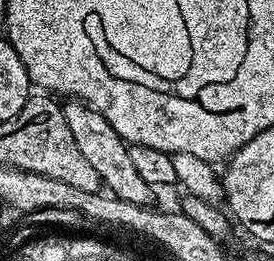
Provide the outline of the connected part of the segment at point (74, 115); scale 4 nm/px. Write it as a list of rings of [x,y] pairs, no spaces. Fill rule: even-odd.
[[[70,100],[63,107],[63,115],[66,116],[70,132],[73,133],[74,142],[81,149],[82,156],[93,166],[94,172],[98,172],[101,187],[113,198],[120,198],[129,204],[151,207],[154,202],[154,188],[146,184],[146,180],[142,180],[141,174],[134,168],[130,161],[129,143],[122,136],[118,136],[114,128],[110,128],[110,120],[106,120],[102,112],[91,109],[83,102]]]

